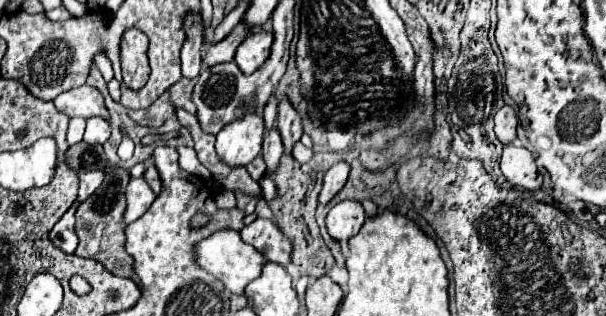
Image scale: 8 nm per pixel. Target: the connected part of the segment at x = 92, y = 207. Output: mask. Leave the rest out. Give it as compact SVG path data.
M112 169L108 173L108 179L102 183L102 187L90 195L86 201L82 201L76 209L76 235L80 239L76 253L80 257L90 257L100 261L110 273L122 275L122 277L132 277L132 259L124 251L124 223L122 223L122 213L126 209L126 199L124 199L124 189L130 181L128 171L122 169Z

